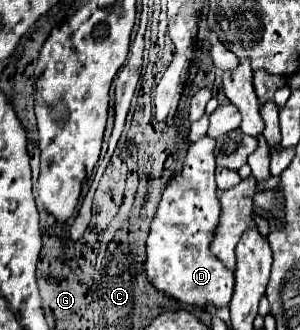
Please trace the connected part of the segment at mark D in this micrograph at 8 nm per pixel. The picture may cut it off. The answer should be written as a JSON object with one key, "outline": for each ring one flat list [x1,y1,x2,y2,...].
{"outline":[[203,137,189,145,183,169,167,183,157,213,149,227,147,237,147,281,161,293,177,299,183,305,205,309,205,307,227,307,233,293,233,273,213,255,211,241,219,225,221,205,215,185,215,141]]}

